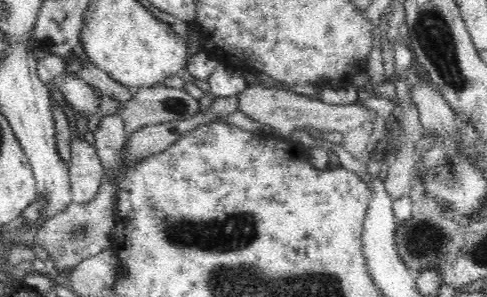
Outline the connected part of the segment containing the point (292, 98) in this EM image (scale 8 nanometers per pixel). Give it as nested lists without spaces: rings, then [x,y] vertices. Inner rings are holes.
[[[261,84],[248,85],[238,96],[236,109],[248,115],[251,119],[269,125],[277,135],[288,139],[291,131],[295,129],[318,129],[321,131],[338,131],[347,134],[352,129],[359,127],[369,120],[377,120],[377,112],[355,103],[349,105],[335,105],[317,99],[307,98],[288,90],[280,88],[265,88]]]

